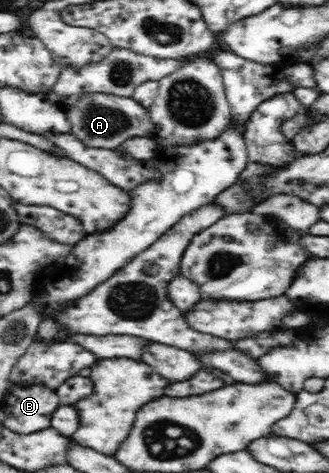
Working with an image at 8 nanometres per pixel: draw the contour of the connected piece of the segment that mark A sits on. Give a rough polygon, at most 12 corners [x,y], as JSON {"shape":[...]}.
{"shape":[[80,96],[71,132],[94,148],[153,137],[149,110],[133,97]]}

